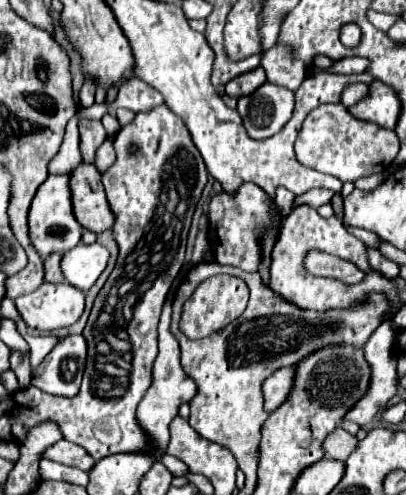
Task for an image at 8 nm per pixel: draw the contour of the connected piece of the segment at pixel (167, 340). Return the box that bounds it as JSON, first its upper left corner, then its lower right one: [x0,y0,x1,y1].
[137,296,197,450]

